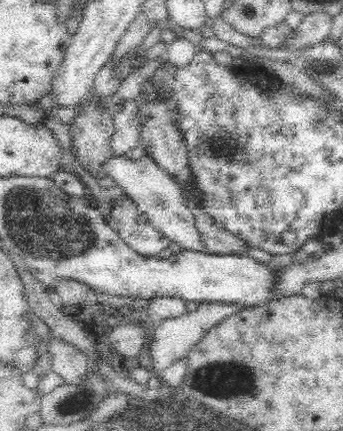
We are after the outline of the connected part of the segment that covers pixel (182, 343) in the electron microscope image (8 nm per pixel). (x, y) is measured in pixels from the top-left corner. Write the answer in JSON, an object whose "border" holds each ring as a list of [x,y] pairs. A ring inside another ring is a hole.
{"border":[[[205,301],[200,303],[194,311],[185,311],[179,317],[169,317],[162,319],[159,326],[154,330],[154,336],[151,338],[150,355],[154,368],[152,371],[163,372],[171,363],[177,359],[188,357],[189,352],[199,343],[208,331],[211,331],[218,323],[221,323],[227,317],[239,313],[253,305],[243,305],[242,303],[225,303],[224,301]]]}

